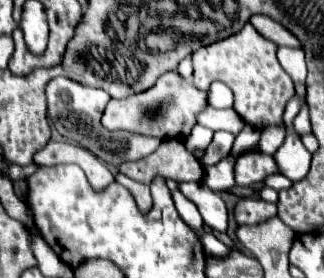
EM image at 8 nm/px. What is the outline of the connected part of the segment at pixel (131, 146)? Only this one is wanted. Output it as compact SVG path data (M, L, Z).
M53 78L45 86L45 96L47 96L47 116L53 120L59 134L63 134L69 140L75 140L83 148L91 150L97 158L101 158L105 162L111 162L115 166L119 166L121 162L127 162L127 160L133 160L133 158L143 158L143 156L151 154L162 142L155 137L146 137L131 132L127 132L127 136L125 136L125 134L119 134L119 132L105 130L99 122L101 114L103 114L103 110L105 110L109 98L111 98L105 90L87 88L87 86L81 86L73 80L69 80L69 78Z

